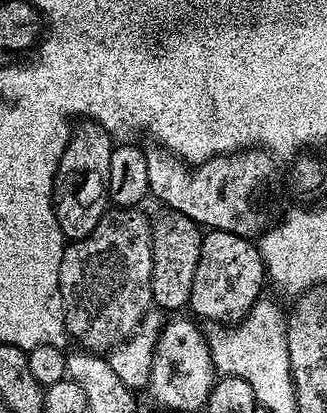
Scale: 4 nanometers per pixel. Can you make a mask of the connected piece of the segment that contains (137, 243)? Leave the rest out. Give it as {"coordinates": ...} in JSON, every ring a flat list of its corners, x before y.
{"coordinates":[[113,208,110,209,99,220,99,224,95,228,95,232,91,232,91,236,87,236,78,242,69,242,63,252,63,260,59,264,59,284,61,285,61,295,63,296,63,304,65,305,65,328,70,335,73,334,82,342,84,349,89,352,109,352,114,347,122,344,123,340,132,338,138,331,143,317,150,313,153,306,153,293,151,292,151,274,153,268,153,232,154,227,149,226,149,218,144,214,141,208]]}

